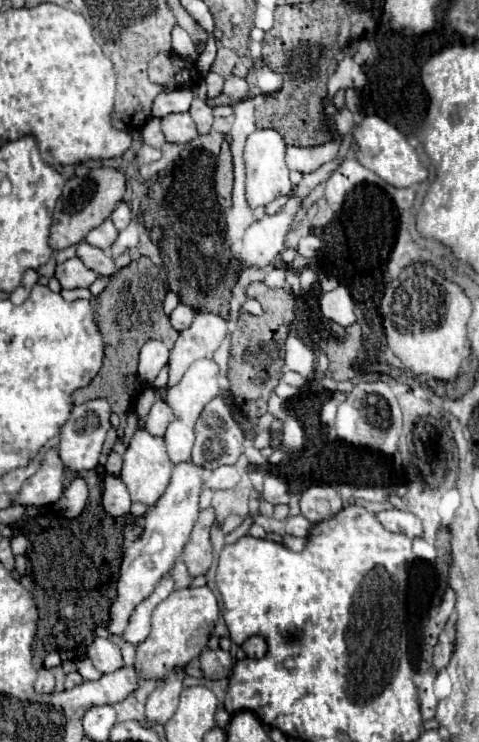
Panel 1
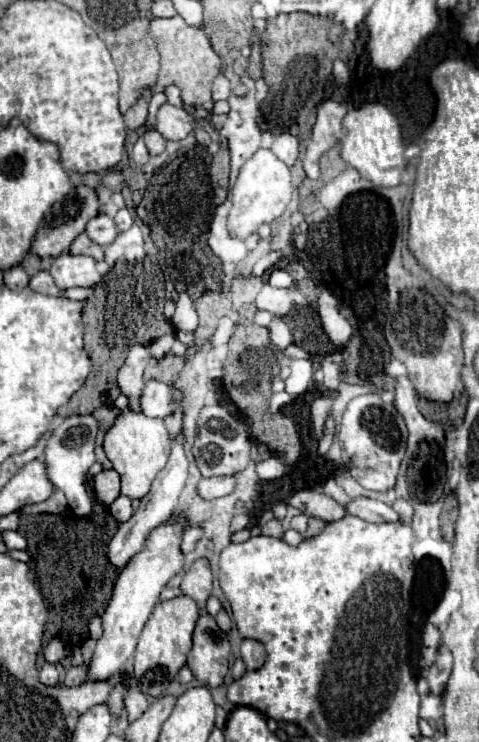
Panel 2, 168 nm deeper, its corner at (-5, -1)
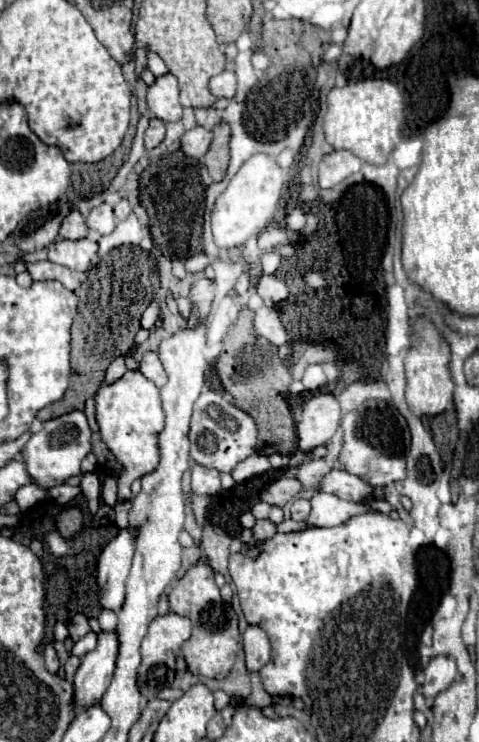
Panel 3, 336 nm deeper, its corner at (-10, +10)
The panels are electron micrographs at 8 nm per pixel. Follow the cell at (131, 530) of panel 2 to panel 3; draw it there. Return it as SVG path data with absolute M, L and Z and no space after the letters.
M136 527L122 529L104 547L98 559L98 589L100 589L100 605L104 609L118 611L124 603L126 579L132 567L136 537L138 537Z

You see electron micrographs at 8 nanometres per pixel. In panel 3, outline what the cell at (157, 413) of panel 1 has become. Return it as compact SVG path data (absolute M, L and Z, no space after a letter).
M146 353L144 359L140 361L140 373L144 377L148 377L158 389L164 387L164 381L166 381L166 373L164 373L164 367L158 359L158 353Z

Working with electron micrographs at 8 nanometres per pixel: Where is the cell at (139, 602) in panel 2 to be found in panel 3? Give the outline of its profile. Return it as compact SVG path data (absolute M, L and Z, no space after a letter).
M116 631L98 633L96 649L82 657L82 663L74 675L76 705L88 707L102 699L112 681L118 651L120 651L120 641Z

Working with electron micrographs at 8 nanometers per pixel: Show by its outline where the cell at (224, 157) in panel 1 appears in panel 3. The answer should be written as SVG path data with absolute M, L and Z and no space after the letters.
M220 123L214 127L214 139L206 153L206 167L210 177L218 183L224 179L228 161L230 161L230 127L226 123Z

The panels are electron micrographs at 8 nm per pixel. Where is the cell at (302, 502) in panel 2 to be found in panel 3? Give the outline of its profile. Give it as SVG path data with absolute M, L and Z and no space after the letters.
M284 477L284 479L274 481L268 489L264 489L260 499L270 503L270 505L284 507L298 493L302 493L302 483L298 479L294 479L294 477Z

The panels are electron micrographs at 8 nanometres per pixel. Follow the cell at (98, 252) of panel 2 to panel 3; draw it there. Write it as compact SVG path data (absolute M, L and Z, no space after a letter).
M78 209L72 211L72 213L62 221L60 235L62 235L64 239L72 239L72 241L84 239L84 237L88 235L88 227L86 227L86 223L84 223L84 217L78 213Z

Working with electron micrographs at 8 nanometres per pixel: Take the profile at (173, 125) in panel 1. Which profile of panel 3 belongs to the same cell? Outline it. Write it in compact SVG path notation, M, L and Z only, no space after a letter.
M164 75L156 79L152 87L148 87L148 107L154 117L160 121L180 121L182 119L182 105L178 101L178 81L174 75Z

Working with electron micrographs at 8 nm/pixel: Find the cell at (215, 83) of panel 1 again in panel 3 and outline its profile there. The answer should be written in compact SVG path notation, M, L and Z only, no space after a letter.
M226 69L226 71L218 73L218 75L214 75L210 79L210 91L216 97L228 97L228 99L232 99L234 93L236 93L236 73Z

